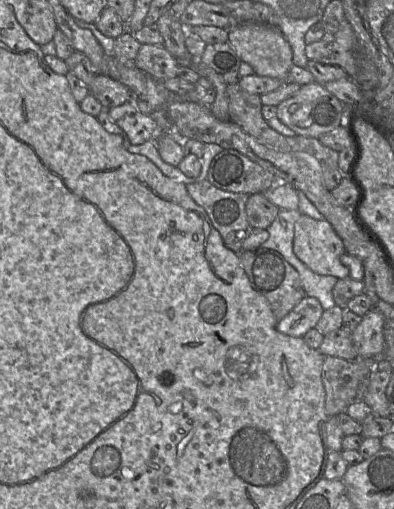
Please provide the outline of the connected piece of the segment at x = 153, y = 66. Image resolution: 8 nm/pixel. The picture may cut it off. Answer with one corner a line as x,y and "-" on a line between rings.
141,44
133,64
158,81
176,77
180,67
178,59
163,44

